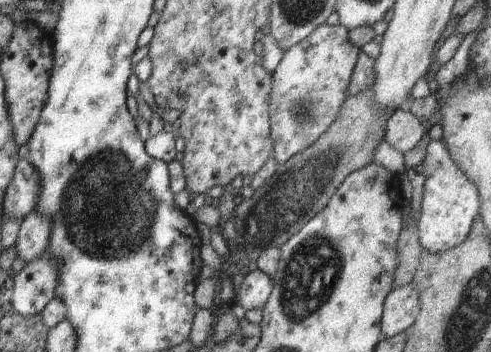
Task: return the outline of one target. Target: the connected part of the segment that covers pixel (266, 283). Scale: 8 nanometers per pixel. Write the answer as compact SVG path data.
M260 269L250 273L238 280L233 303L240 304L242 309L262 309L272 293L272 278L268 277Z

